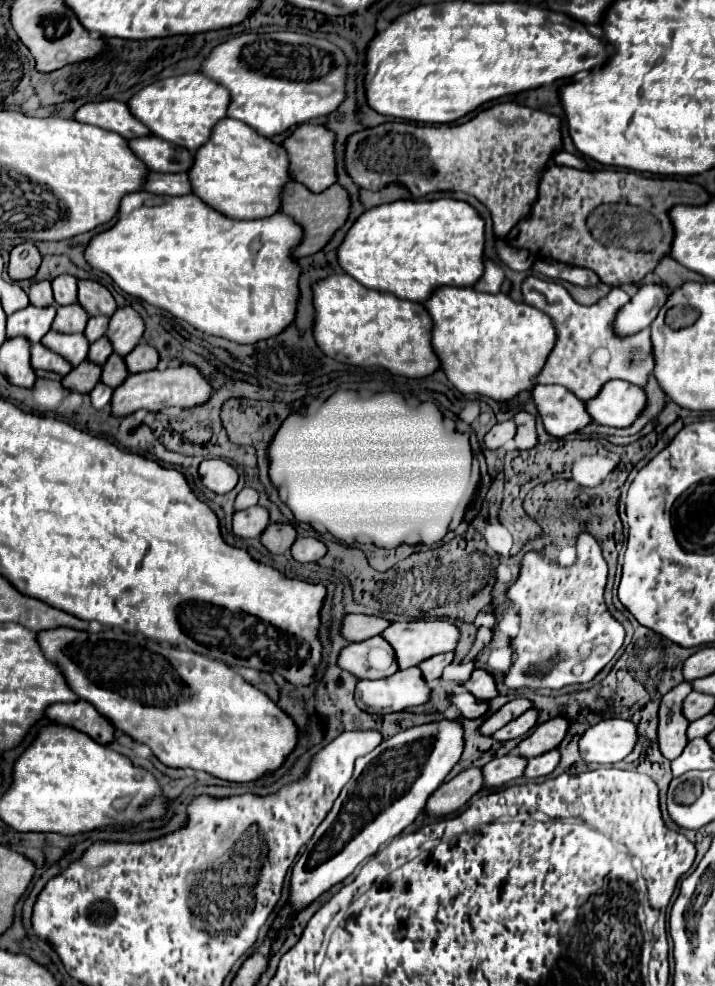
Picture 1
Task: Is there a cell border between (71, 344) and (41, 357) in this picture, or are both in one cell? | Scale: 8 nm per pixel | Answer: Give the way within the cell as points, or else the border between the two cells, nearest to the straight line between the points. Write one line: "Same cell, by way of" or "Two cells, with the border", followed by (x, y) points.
Two cells, with the border (41, 342), (49, 350), (65, 357), (72, 363), (73, 367)

